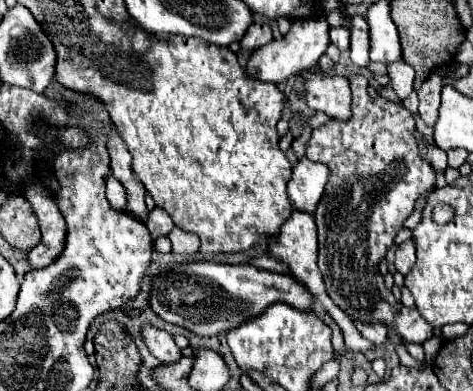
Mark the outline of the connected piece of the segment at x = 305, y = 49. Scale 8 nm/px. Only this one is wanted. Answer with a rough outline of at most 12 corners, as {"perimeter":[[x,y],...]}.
{"perimeter":[[293,21],[253,51],[245,73],[281,83],[317,67],[329,25]]}

